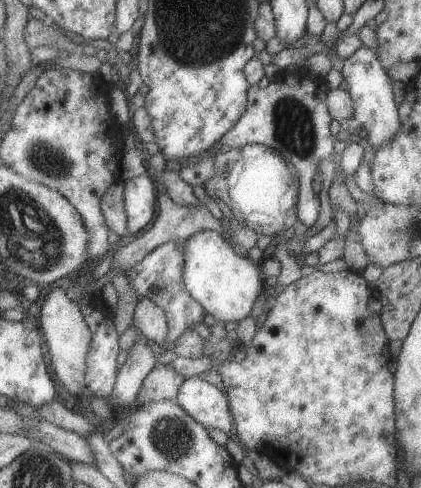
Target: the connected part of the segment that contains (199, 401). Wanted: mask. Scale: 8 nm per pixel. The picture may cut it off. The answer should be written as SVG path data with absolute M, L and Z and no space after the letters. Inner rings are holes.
M186 377L178 387L174 401L202 426L233 436L233 418L227 396L217 386L202 380L202 377Z

